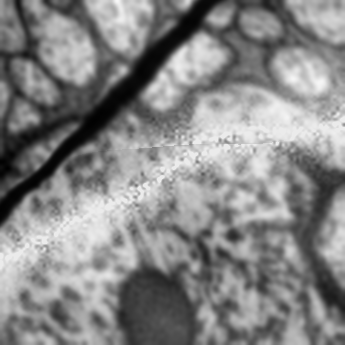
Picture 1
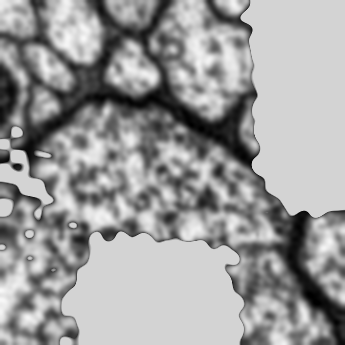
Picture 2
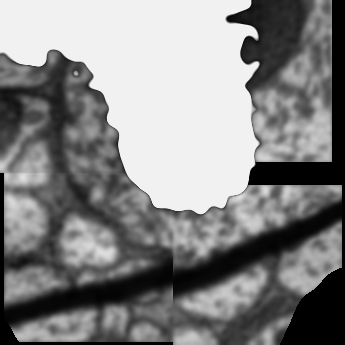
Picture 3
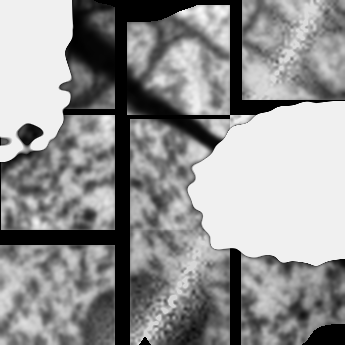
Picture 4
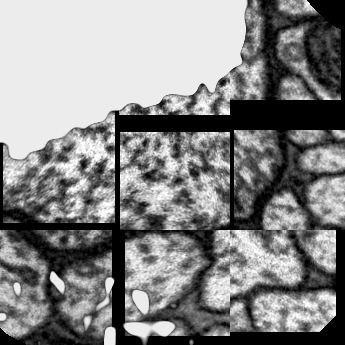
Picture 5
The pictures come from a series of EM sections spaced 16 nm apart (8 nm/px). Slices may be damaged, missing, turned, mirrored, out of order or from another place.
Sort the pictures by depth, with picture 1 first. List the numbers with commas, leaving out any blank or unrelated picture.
1, 2, 3, 4, 5

